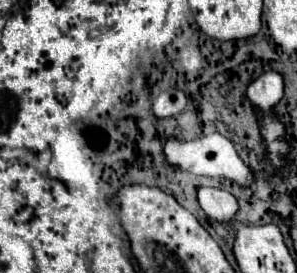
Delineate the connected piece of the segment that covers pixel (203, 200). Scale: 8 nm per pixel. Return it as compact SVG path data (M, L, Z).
M201 187L199 189L199 205L201 209L239 209L237 199L223 189L213 187Z

